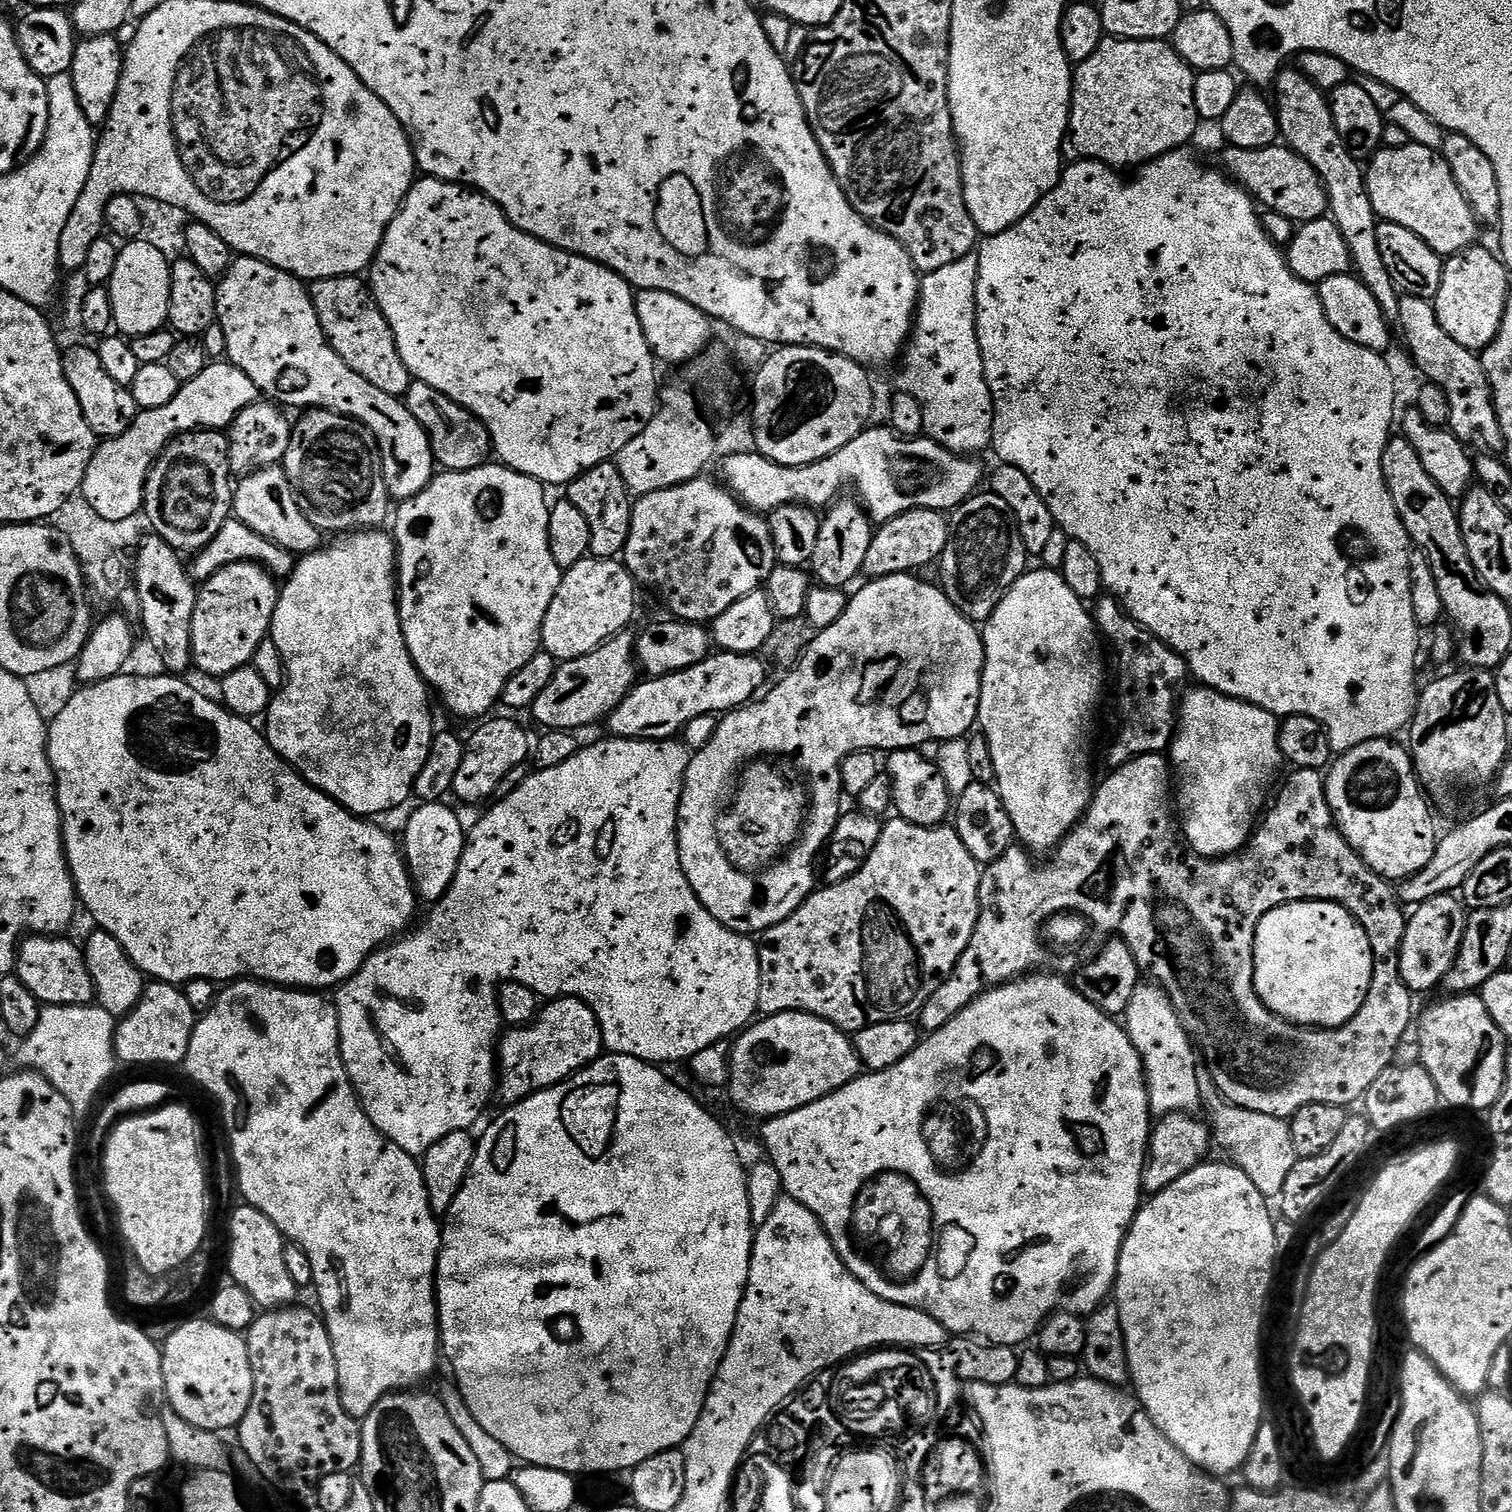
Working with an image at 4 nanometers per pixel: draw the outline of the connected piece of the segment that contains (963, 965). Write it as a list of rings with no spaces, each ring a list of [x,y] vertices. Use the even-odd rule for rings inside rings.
[[[1151,752],[1145,756],[1135,756],[1127,764],[1113,767],[1111,771],[1112,773],[1101,784],[1099,781],[1092,801],[1088,803],[1088,808],[1084,812],[1084,817],[1056,845],[1051,855],[1045,859],[1049,859],[1045,864],[1032,864],[1033,857],[1023,847],[1013,846],[1006,850],[1006,854],[1002,854],[1002,858],[998,858],[981,871],[980,885],[978,886],[980,913],[978,914],[978,922],[974,926],[974,934],[970,938],[966,950],[962,950],[962,958],[958,958],[956,969],[942,982],[942,986],[938,986],[938,990],[934,990],[934,994],[930,994],[930,998],[926,998],[926,1002],[918,1014],[918,1027],[921,1033],[931,1034],[942,1030],[942,1026],[946,1026],[946,1022],[950,1022],[950,1018],[954,1018],[962,1010],[966,1010],[966,1006],[970,1006],[970,1002],[977,1000],[988,989],[997,988],[1000,984],[1009,984],[1011,980],[1019,980],[1021,976],[1039,969],[1041,964],[1036,955],[1040,952],[1040,944],[1042,945],[1042,929],[1045,922],[1051,916],[1055,916],[1057,912],[1075,912],[1087,918],[1093,925],[1120,924],[1121,930],[1124,931],[1122,939],[1128,945],[1128,949],[1136,956],[1141,973],[1152,972],[1151,979],[1163,987],[1178,1014],[1178,1018],[1184,1023],[1184,1029],[1192,1037],[1195,1047],[1202,1057],[1202,1063],[1210,1070],[1216,1083],[1216,1089],[1230,1102],[1234,1102],[1246,1110],[1258,1110],[1258,1114],[1270,1114],[1280,1120],[1288,1120],[1298,1110],[1302,1110],[1302,1106],[1333,1104],[1343,1108],[1352,1106],[1355,1100],[1356,1103],[1363,1101],[1370,1086],[1374,1086],[1374,1082],[1378,1082],[1378,1078],[1386,1069],[1393,1067],[1395,1060],[1392,1059],[1395,1058],[1396,1051],[1399,1050],[1400,1043],[1403,1042],[1404,1035],[1408,1032],[1408,1027],[1411,1024],[1413,1027],[1414,1024],[1414,1016],[1412,1020],[1414,994],[1406,987],[1400,977],[1400,947],[1408,922],[1405,909],[1398,899],[1397,889],[1389,881],[1382,879],[1377,872],[1370,870],[1370,866],[1366,866],[1366,862],[1350,847],[1344,835],[1340,833],[1340,829],[1336,827],[1336,820],[1332,816],[1328,799],[1324,793],[1324,776],[1315,768],[1295,769],[1291,773],[1293,776],[1285,782],[1284,789],[1281,790],[1280,797],[1276,800],[1276,805],[1273,808],[1271,805],[1267,809],[1268,820],[1261,819],[1259,821],[1251,840],[1244,845],[1242,854],[1212,859],[1198,855],[1182,839],[1182,832],[1178,827],[1177,817],[1174,815],[1174,784],[1170,779],[1170,764],[1161,753]],[[1295,900],[1329,900],[1342,905],[1359,922],[1362,930],[1368,932],[1370,938],[1370,950],[1374,954],[1372,986],[1377,993],[1380,991],[1380,1004],[1369,1003],[1361,1012],[1354,1014],[1354,1018],[1350,1018],[1350,1022],[1337,1028],[1306,1028],[1302,1024],[1290,1024],[1278,1014],[1271,1012],[1260,1001],[1256,993],[1252,947],[1255,939],[1259,937],[1260,925],[1272,920],[1274,910],[1279,904],[1292,904]]]

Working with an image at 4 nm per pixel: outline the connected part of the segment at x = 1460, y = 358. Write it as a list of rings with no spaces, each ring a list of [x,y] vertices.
[[[1401,295],[1398,314],[1395,319],[1400,323],[1404,344],[1412,355],[1418,371],[1429,384],[1436,384],[1450,404],[1450,418],[1446,425],[1469,449],[1483,450],[1496,454],[1504,447],[1503,432],[1492,401],[1491,386],[1483,370],[1481,357],[1466,346],[1458,346],[1438,322],[1435,303],[1426,298]]]

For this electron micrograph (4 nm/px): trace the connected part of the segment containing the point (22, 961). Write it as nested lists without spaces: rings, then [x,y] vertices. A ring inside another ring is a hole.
[[[32,934],[21,939],[16,953],[15,975],[41,1005],[82,1006],[96,999],[96,987],[84,961],[84,949],[60,934]]]

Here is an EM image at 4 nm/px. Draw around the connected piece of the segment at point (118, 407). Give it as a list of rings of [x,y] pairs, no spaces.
[[[76,344],[73,348],[65,347],[62,352],[62,370],[66,374],[66,382],[70,382],[70,390],[74,390],[74,398],[78,398],[78,406],[82,406],[82,418],[86,418],[86,426],[90,426],[96,437],[109,440],[130,430],[138,411],[132,390],[126,386],[118,386],[118,382],[114,382],[114,378],[106,374],[102,358],[98,358],[93,345]]]

